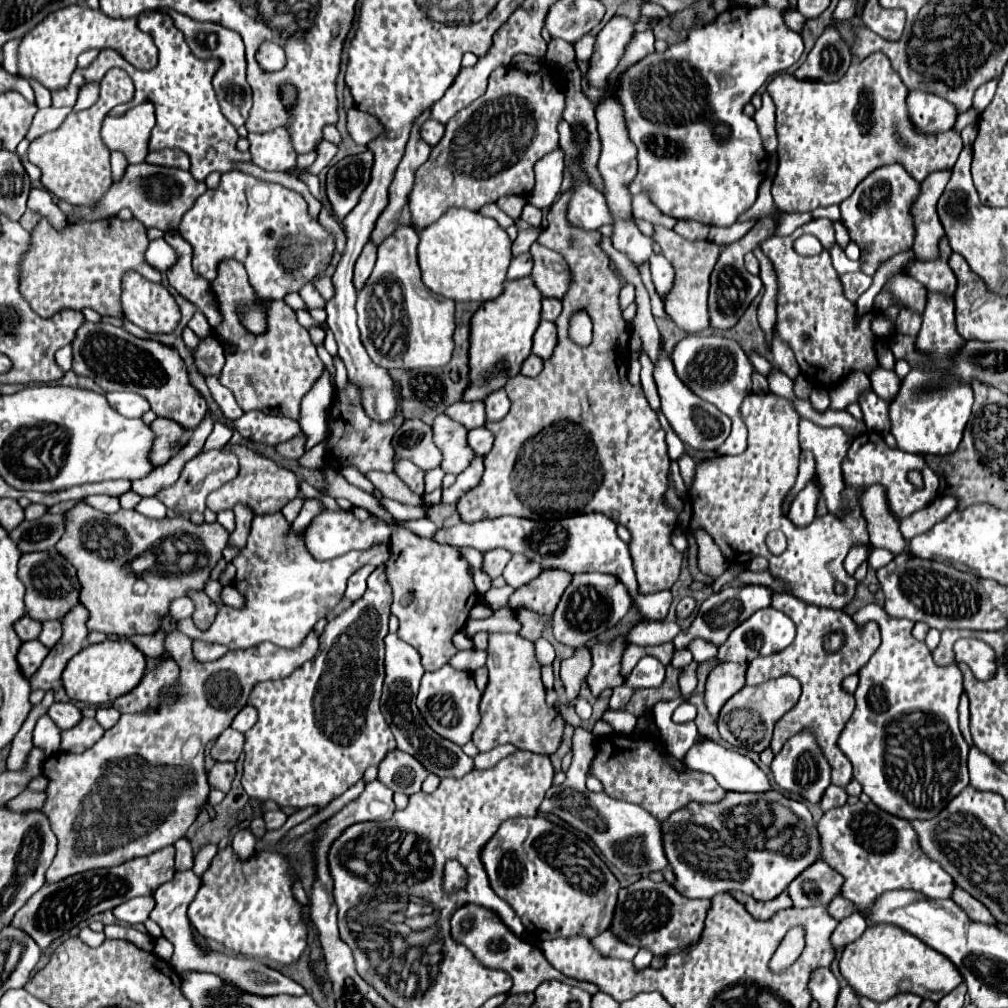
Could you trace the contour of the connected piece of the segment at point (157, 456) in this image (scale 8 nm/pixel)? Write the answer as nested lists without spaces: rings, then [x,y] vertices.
[[[157,418],[151,424],[151,428],[155,432],[155,446],[151,450],[151,460],[155,466],[159,466],[159,464],[163,466],[177,452],[177,446],[181,442],[185,428],[167,418]]]

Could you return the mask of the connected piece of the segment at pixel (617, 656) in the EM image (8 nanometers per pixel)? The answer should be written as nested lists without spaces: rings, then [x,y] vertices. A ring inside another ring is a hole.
[[[619,636],[611,644],[597,642],[591,646],[593,668],[587,676],[587,686],[595,698],[599,698],[605,688],[617,688],[625,682],[621,674],[621,658],[627,646],[627,636]]]

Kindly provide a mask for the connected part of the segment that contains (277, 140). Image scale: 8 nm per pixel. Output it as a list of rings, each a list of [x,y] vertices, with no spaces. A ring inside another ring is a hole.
[[[285,126],[265,134],[249,134],[253,162],[263,170],[285,172],[297,166],[297,152]]]

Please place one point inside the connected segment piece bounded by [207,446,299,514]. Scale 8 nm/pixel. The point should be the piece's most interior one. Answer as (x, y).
(261, 484)

